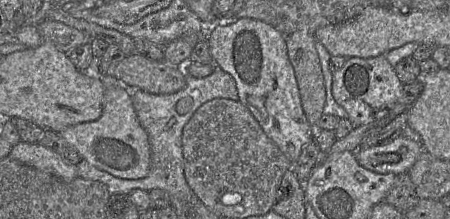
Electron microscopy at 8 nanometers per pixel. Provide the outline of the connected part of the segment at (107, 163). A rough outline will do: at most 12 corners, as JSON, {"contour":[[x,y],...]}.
{"contour":[[127,90],[59,135],[96,168],[145,178],[151,149]]}

